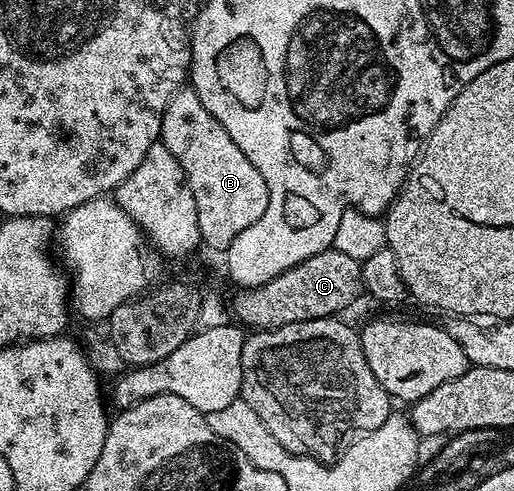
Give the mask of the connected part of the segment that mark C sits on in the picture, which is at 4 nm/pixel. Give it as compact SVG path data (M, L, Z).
M332 249L320 251L287 269L271 281L267 281L258 287L246 287L238 290L237 296L231 299L231 315L240 326L257 331L270 331L273 327L282 327L288 323L298 323L308 319L327 319L340 316L357 298L362 298L361 285L362 260L355 257L347 257L347 253L339 253Z

